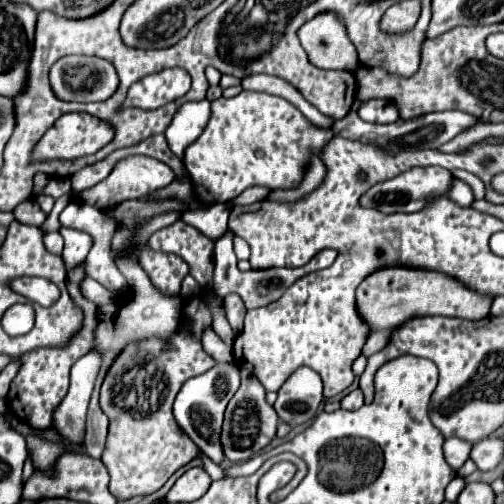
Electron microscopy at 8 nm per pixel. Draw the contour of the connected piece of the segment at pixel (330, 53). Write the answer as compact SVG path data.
M323 12L308 21L299 30L299 42L317 68L355 70L359 66L347 28L335 12Z

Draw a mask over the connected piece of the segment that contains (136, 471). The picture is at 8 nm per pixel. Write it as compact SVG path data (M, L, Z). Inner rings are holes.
M201 290L197 296L185 302L181 314L181 326L169 340L147 338L141 342L131 342L125 346L125 350L115 358L115 362L107 370L107 376L101 386L99 404L109 418L109 436L101 460L111 474L109 490L119 502L157 492L169 480L171 474L175 474L181 466L189 464L193 458L199 456L199 448L193 444L189 436L185 436L185 432L175 422L171 406L177 392L189 378L199 376L215 366L215 360L209 354L205 354L201 346L201 334L205 332L205 328L211 328L213 324L213 316L205 302L209 296L211 296L209 290ZM151 364L155 366L153 386L139 388L135 400L125 400L125 398L121 400L123 390L117 390L115 396L113 386L121 382L121 376L125 376L129 368L137 368L137 366L145 368Z

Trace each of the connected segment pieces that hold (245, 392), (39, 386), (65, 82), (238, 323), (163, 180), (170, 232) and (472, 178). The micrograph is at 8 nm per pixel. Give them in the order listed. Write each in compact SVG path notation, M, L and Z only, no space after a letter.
M243 370L241 386L227 404L225 420L223 420L223 428L221 428L221 446L223 446L225 458L233 460L233 462L249 460L275 438L277 424L279 424L277 412L271 404L267 404L263 384L249 370Z
M83 266L67 272L67 290L69 290L69 296L71 300L83 310L83 326L81 326L81 332L77 332L77 336L73 336L73 340L69 340L69 344L65 344L65 348L39 348L39 350L33 350L25 356L21 356L21 368L17 372L17 376L13 378L13 384L11 384L11 390L7 394L7 400L15 412L15 416L21 420L21 422L27 422L31 428L49 428L51 424L51 414L53 414L53 408L65 398L67 394L67 388L69 388L69 370L73 366L75 360L79 360L81 356L85 356L91 346L93 346L93 332L95 332L95 326L97 326L97 318L95 318L95 304L85 300L79 292L79 282L85 278L85 272L83 272Z
M61 58L51 68L51 88L69 102L101 102L117 90L117 80L101 80L99 58Z
M227 294L227 296L223 298L223 306L225 306L225 314L227 314L227 320L229 320L233 332L239 334L241 328L243 328L245 312L247 312L245 306L243 306L241 296L237 296L237 294Z
M129 156L129 158L123 158L115 164L115 168L111 170L111 174L99 182L95 188L89 188L85 192L81 192L77 198L85 204L91 204L95 206L97 210L107 210L109 206L117 204L117 202L125 202L125 200L135 200L135 198L143 198L159 188L165 188L173 182L173 170L155 160L155 158L149 158L149 156Z
M173 222L167 228L157 230L149 238L149 246L157 252L171 252L181 256L189 268L191 276L203 286L213 286L213 246L215 242L203 236L197 228L185 222Z
M451 170L451 172L453 172L453 176L455 176L455 178L459 178L459 180L467 182L467 184L471 186L475 200L481 200L481 198L485 196L485 186L483 186L483 182L481 182L475 174L469 174L469 172L465 172L465 170Z

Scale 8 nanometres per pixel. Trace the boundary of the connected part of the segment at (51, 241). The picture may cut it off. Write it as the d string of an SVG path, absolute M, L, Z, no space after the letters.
M47 232L45 234L45 248L53 254L61 254L63 250L63 238L59 232Z

